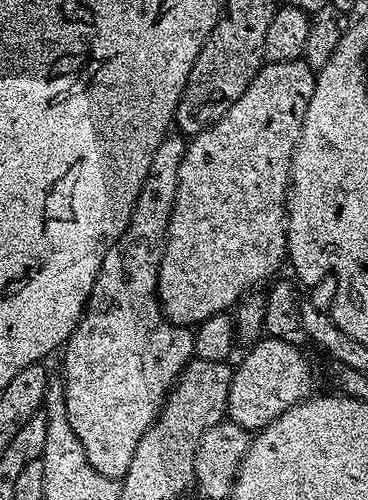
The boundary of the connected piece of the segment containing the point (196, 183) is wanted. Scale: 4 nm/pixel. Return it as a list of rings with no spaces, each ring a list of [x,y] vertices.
[[[302,59],[267,61],[257,71],[253,83],[245,87],[245,95],[217,123],[187,141],[181,171],[177,171],[177,199],[173,203],[167,246],[157,279],[159,306],[174,325],[194,327],[209,319],[209,315],[228,312],[248,291],[258,290],[262,281],[270,282],[276,276],[274,273],[285,265],[291,160],[303,132],[315,75],[316,70],[310,69]]]

